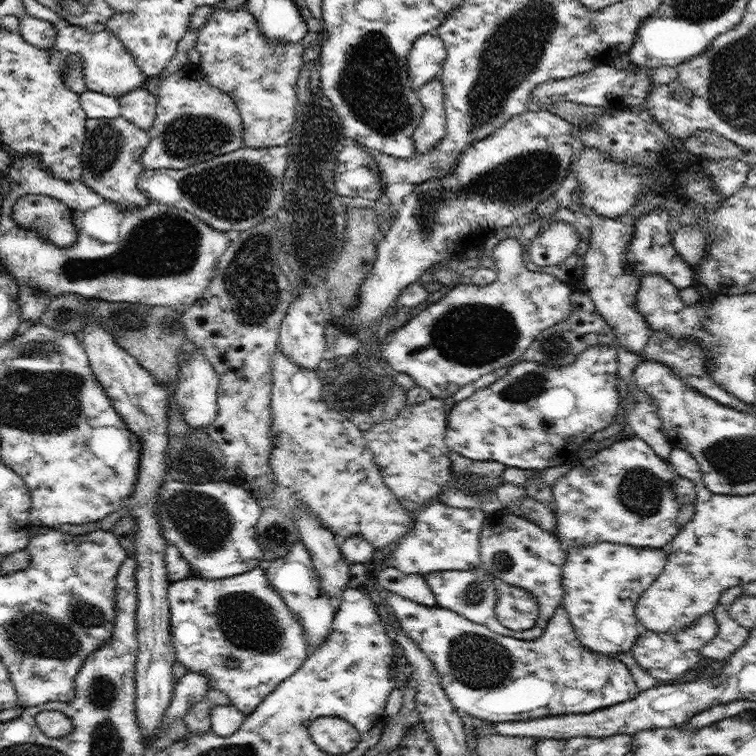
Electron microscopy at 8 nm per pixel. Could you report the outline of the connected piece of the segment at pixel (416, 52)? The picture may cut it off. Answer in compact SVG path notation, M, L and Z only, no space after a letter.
M436 30L420 35L407 56L412 88L418 92L427 82L437 78L446 57L446 47Z

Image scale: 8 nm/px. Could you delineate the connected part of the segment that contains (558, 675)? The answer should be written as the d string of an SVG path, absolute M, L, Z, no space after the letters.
M387 589L381 595L387 595L387 599L383 601L396 614L404 633L418 644L418 648L432 662L449 701L456 708L483 721L527 721L567 713L588 714L630 700L640 692L624 662L618 658L610 659L606 655L592 653L582 646L572 629L569 614L561 604L550 617L542 636L528 641L515 639L514 636L496 635L450 609L418 604Z

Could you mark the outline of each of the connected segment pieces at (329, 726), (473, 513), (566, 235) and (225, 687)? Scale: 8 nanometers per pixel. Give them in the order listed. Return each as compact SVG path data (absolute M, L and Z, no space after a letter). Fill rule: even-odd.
M318 717L311 720L309 733L318 748L332 755L353 752L361 740L359 730L352 723L338 717Z
M441 500L431 501L415 513L413 529L405 534L386 557L385 564L408 574L426 575L436 571L467 571L481 563L479 542L488 516L482 509L454 508Z
M552 221L544 229L529 246L528 256L536 266L552 266L563 262L578 248L580 228L576 225Z
M263 564L244 574L221 579L188 577L171 582L168 587L170 630L177 662L194 672L203 671L210 679L210 686L228 695L231 704L245 715L254 712L271 691L302 667L310 654L302 624L271 587L265 569ZM230 659L238 661L238 666L228 666Z

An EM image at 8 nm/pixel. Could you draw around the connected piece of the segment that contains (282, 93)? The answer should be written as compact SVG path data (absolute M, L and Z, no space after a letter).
M224 1L220 3L216 3L212 6L214 11L210 14L207 21L204 23L204 26L198 29L199 34L197 35L196 48L200 53L199 67L201 68L202 75L205 75L205 79L213 84L216 88L219 88L222 92L233 96L235 103L239 107L239 115L242 119L243 126L243 138L244 138L244 146L245 148L252 149L268 149L274 146L282 146L286 145L290 140L292 140L292 127L294 124L295 117L295 108L297 107L297 92L296 92L296 83L302 70L303 65L303 44L296 43L292 44L289 42L288 44L282 44L281 42L276 42L275 40L269 40L266 38L260 29L257 27L256 19L247 11L247 9L242 9L241 7L237 10L230 11L226 9L224 6Z

